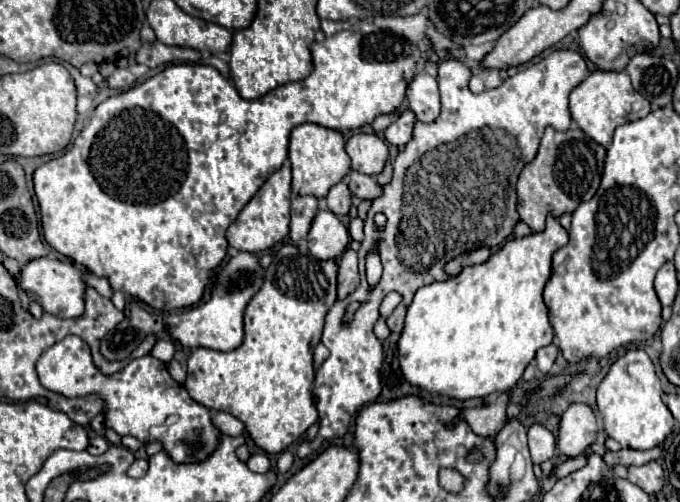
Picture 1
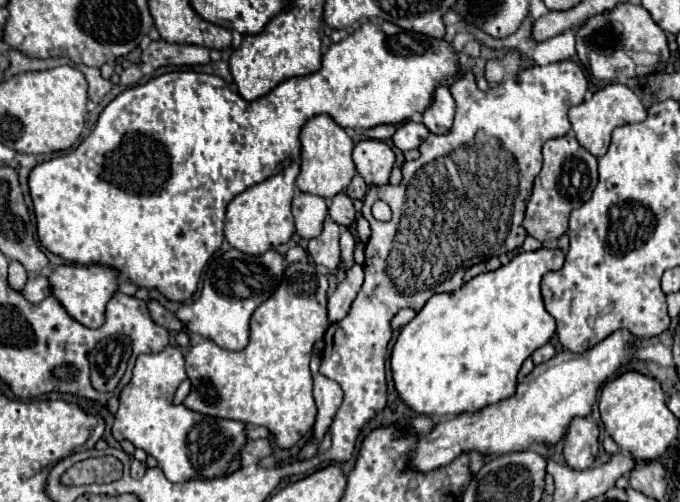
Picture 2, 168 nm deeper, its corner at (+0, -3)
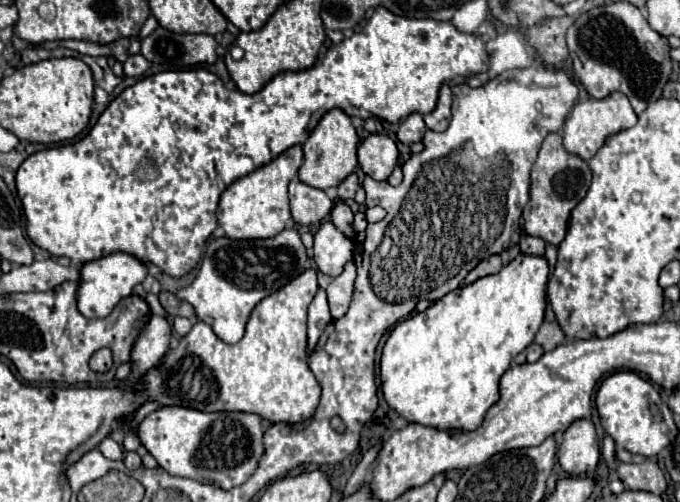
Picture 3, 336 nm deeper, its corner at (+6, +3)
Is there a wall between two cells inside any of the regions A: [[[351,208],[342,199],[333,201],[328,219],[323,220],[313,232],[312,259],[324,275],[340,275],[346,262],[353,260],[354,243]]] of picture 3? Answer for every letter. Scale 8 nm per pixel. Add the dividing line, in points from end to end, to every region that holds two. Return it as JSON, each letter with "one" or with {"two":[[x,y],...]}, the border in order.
{"A":{"two":[[328,218],[339,230],[351,239]]}}

